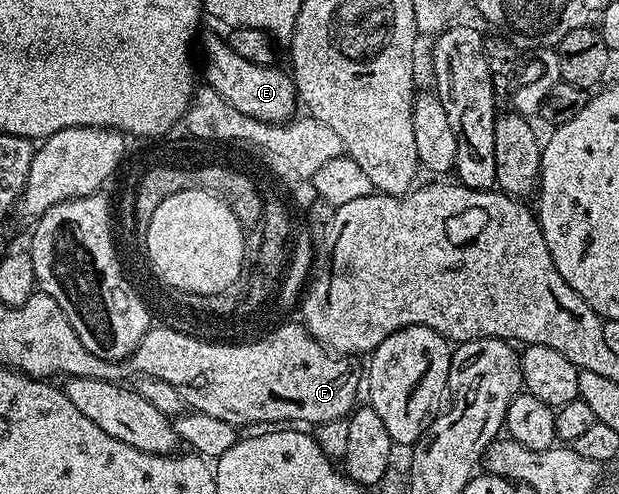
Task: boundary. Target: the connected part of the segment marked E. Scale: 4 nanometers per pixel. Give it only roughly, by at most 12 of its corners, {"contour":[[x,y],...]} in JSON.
{"contour":[[204,33],[205,84],[236,111],[281,123],[300,105],[293,76],[248,63]]}

